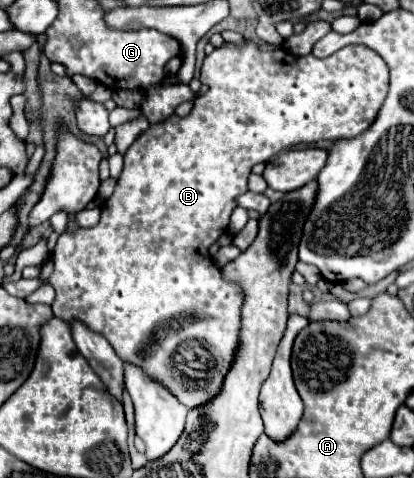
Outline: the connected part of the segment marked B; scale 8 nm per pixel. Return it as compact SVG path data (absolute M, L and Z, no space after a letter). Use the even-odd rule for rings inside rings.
M245 39L243 45L223 43L211 55L207 55L203 61L203 67L201 67L201 79L209 85L209 91L195 101L195 107L187 117L183 117L183 119L169 117L163 123L151 125L129 147L129 151L125 153L125 167L117 181L115 193L101 207L101 221L91 229L77 229L71 233L63 233L59 237L57 247L55 247L55 267L49 277L49 283L53 285L53 289L57 293L55 301L53 301L55 317L59 317L67 323L77 319L77 321L85 323L91 331L101 333L109 341L109 345L115 349L115 353L119 355L121 361L139 365L149 377L153 377L153 381L159 381L163 387L171 389L175 393L175 397L179 397L179 403L183 403L187 409L197 409L199 405L205 405L211 397L215 397L215 393L219 391L219 385L223 385L223 377L227 375L227 369L231 369L235 349L239 347L239 321L241 321L241 307L243 307L243 289L239 283L231 283L231 281L223 279L219 267L213 265L209 247L227 231L229 217L231 217L233 209L237 207L237 197L247 193L247 177L251 173L251 167L261 161L269 161L273 155L283 151L283 147L289 149L291 145L299 145L299 143L309 145L319 139L337 141L337 139L349 139L349 137L361 135L371 125L371 121L375 119L375 115L379 113L379 107L383 105L383 101L387 97L389 69L385 65L385 61L373 49L367 49L365 45L349 45L337 53L333 53L327 59L317 59L315 55L299 57L285 49L261 51L255 41ZM181 315L193 315L193 321L181 323L181 329L177 329L177 331L167 327L167 337L157 341L155 339L157 327L167 325L169 321L179 319ZM147 345L153 345L153 351L147 353L145 351Z

